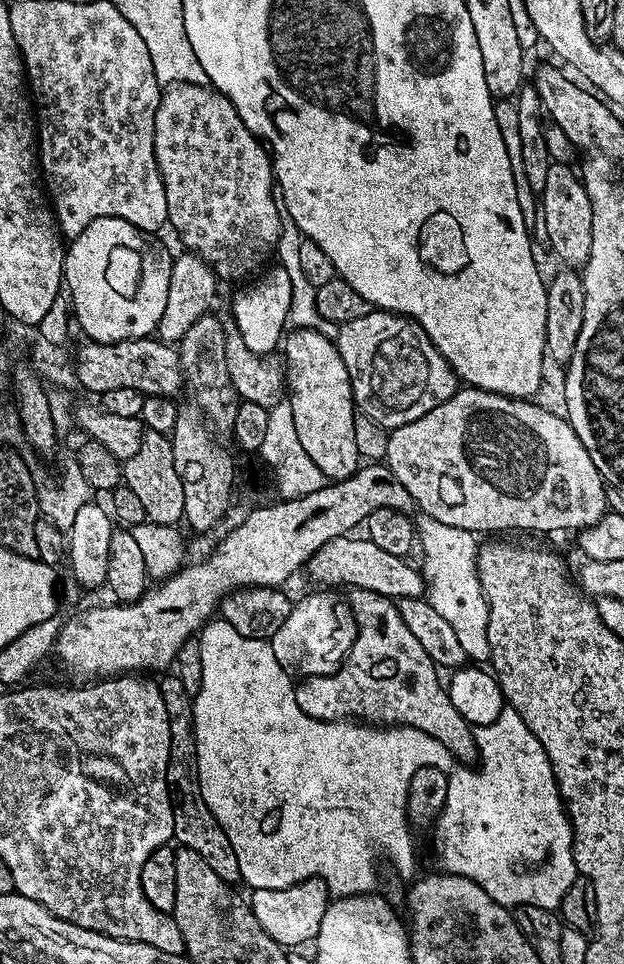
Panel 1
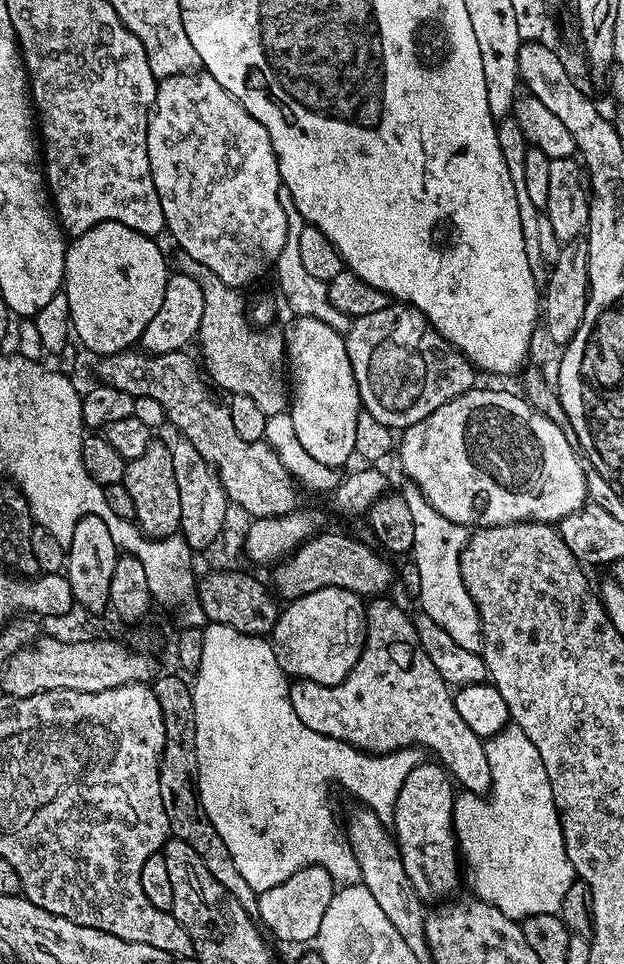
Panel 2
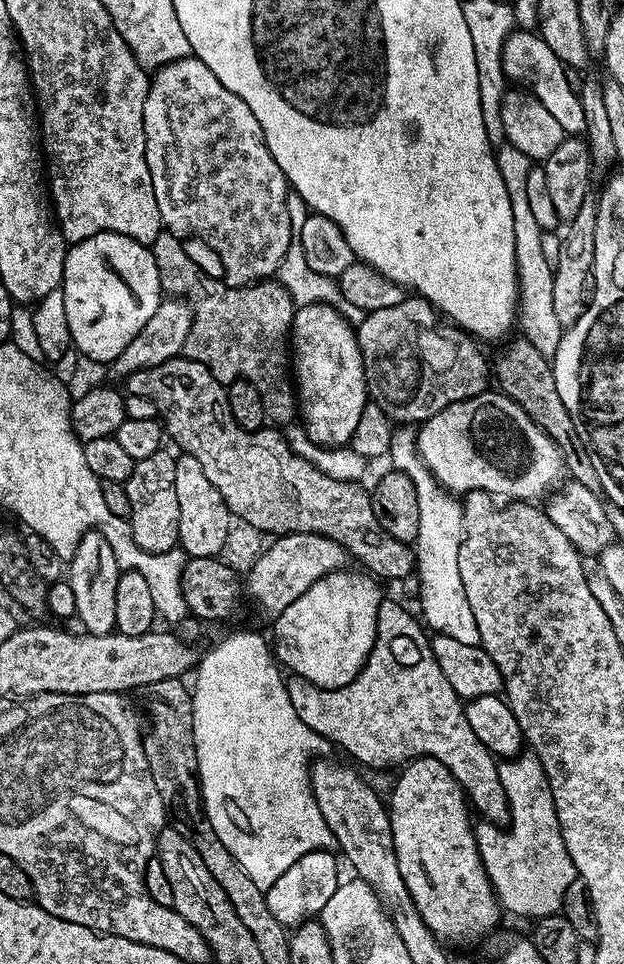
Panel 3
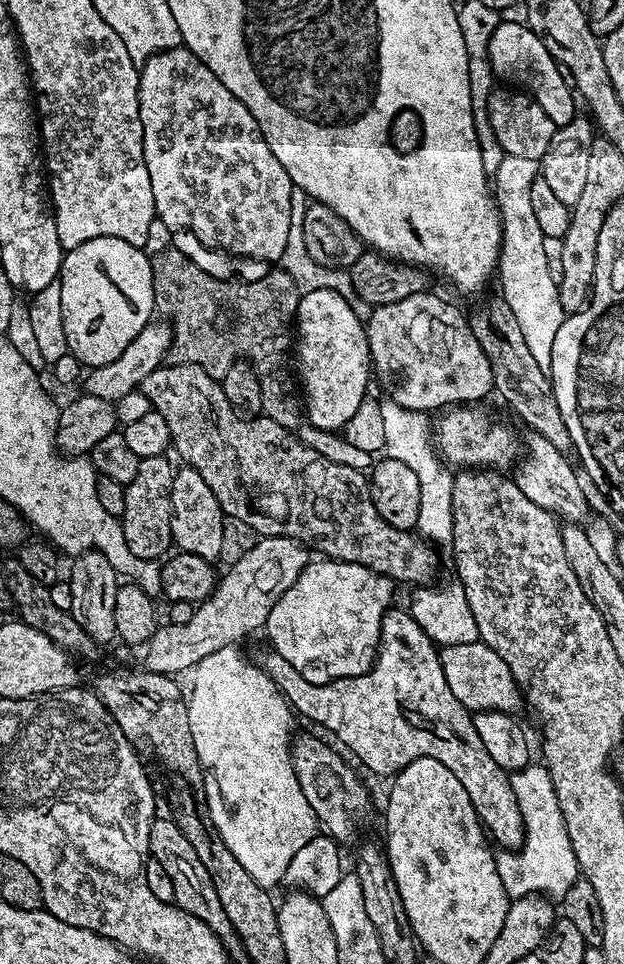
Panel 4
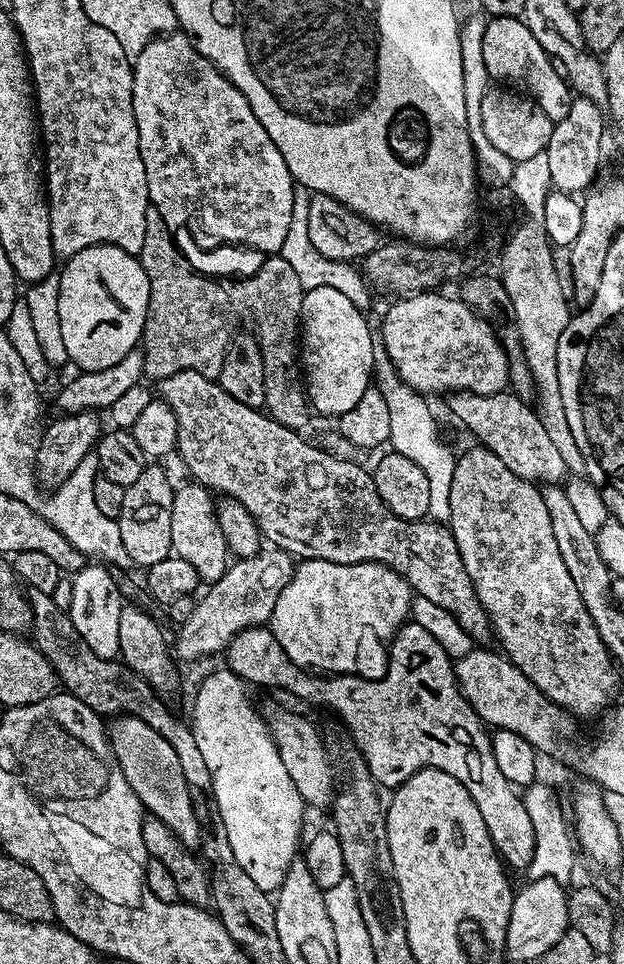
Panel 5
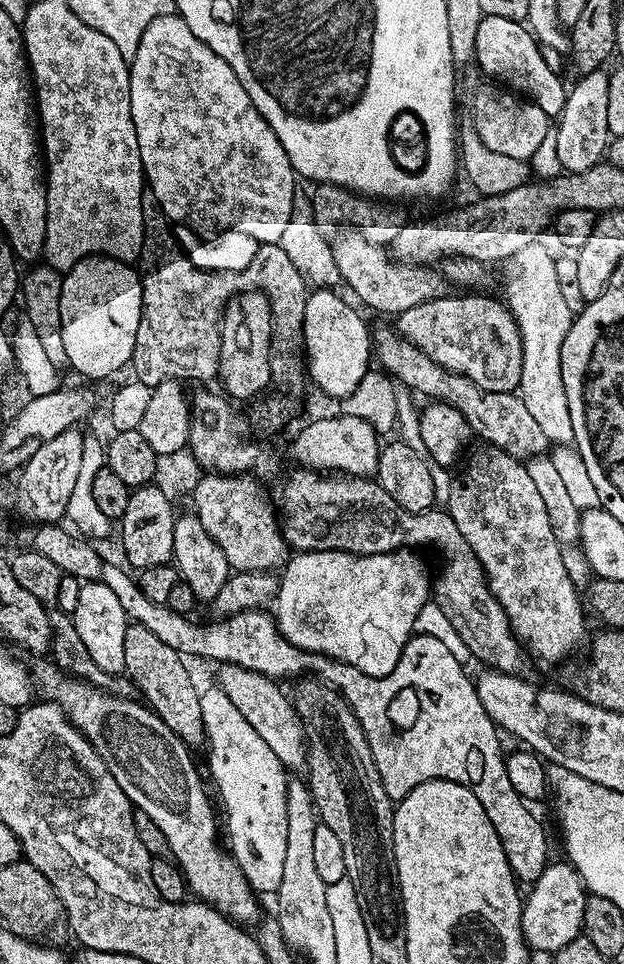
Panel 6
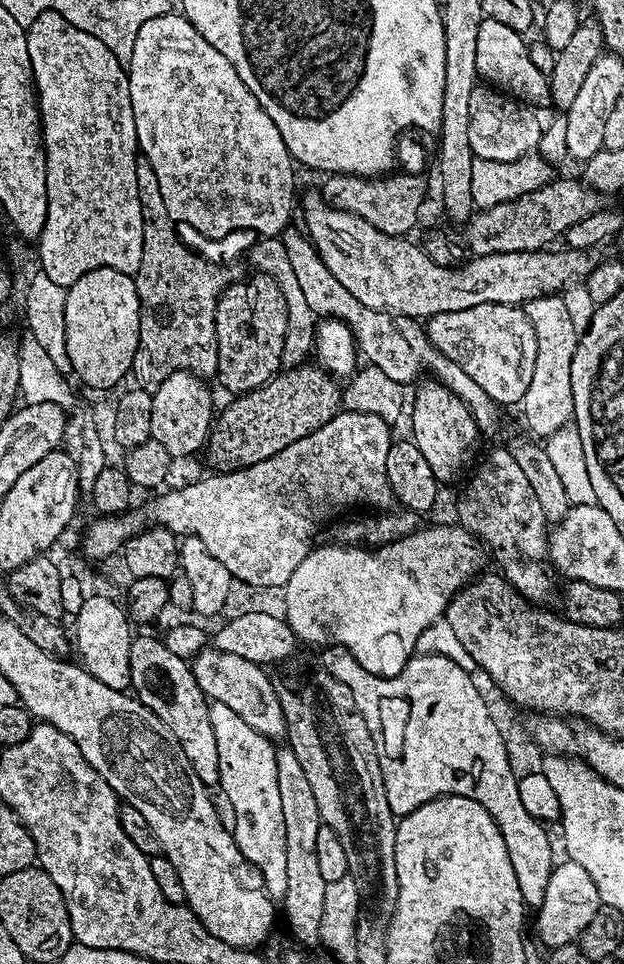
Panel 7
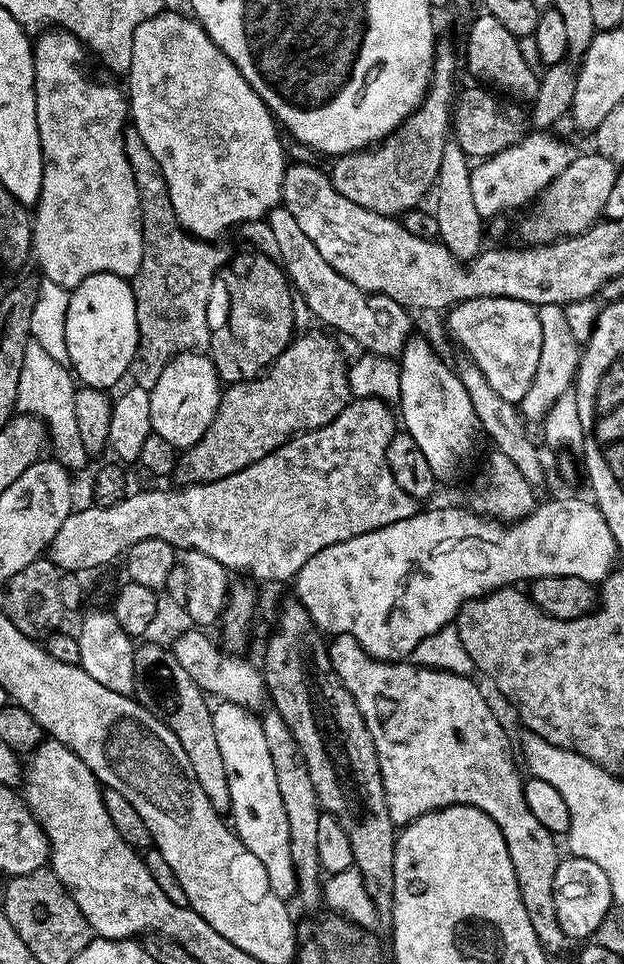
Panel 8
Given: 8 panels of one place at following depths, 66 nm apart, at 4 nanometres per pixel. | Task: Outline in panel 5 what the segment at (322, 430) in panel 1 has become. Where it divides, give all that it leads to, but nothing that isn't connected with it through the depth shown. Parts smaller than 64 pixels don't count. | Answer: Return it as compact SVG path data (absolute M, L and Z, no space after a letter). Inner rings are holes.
M326 285L305 291L301 315L301 365L311 407L338 418L353 410L373 379L371 325L352 300Z

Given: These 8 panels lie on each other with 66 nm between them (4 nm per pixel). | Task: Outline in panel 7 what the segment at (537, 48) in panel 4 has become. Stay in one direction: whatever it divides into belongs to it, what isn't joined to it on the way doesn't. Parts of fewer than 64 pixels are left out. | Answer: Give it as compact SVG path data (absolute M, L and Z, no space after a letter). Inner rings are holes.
M485 18L482 26L478 26L478 62L476 75L481 81L495 86L502 92L516 97L517 100L544 110L552 103L551 86L545 69L540 69L532 61L528 53L528 44L519 32L510 30L510 26L502 26L502 22L494 22Z

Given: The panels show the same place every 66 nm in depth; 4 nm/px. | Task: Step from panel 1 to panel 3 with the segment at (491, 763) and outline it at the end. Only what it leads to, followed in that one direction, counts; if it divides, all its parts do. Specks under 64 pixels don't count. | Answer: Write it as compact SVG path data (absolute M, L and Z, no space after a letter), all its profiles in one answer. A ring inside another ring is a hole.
M520 754L513 759L505 759L499 765L502 790L506 790L508 799L508 815L510 823L506 830L503 827L487 822L475 825L476 845L484 863L486 874L490 878L492 888L496 892L501 909L505 913L513 912L516 916L555 916L564 907L566 886L578 879L576 867L566 850L566 842L562 842L562 834L558 826L558 814L554 810L554 798L550 794L550 786L546 774L542 770L542 762L531 754ZM546 830L554 830L552 842L546 848Z

